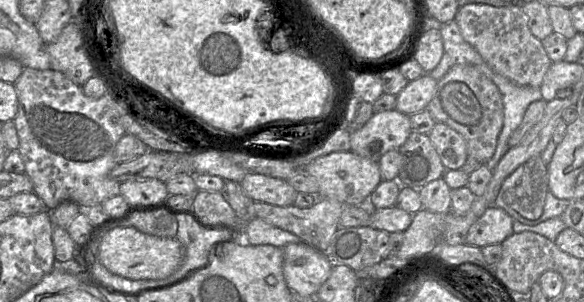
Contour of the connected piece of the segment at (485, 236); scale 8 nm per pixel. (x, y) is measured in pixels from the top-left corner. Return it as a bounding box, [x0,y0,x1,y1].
[466,204,514,247]

